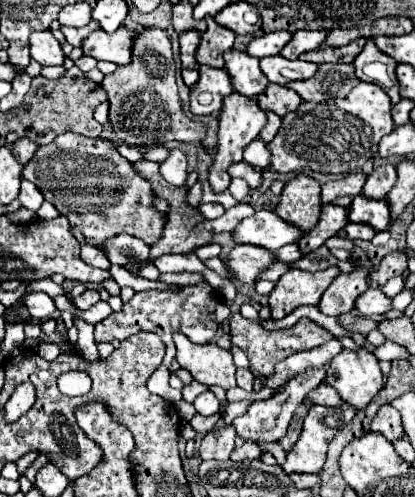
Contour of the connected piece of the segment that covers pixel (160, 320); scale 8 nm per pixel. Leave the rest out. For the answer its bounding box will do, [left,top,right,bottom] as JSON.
[95,281,231,404]

